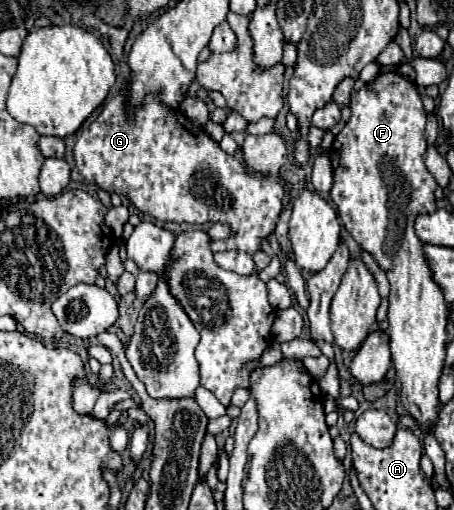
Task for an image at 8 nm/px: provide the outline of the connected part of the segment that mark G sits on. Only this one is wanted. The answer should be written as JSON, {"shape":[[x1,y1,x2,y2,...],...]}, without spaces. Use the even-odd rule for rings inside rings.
{"shape":[[122,88,106,106,104,110,100,112,100,116,78,136,76,144,74,144,74,160,76,160,76,168,78,172,88,180,88,182,94,182,98,188,106,190,106,192,116,192,120,196,126,196,142,214,148,214,152,216,154,220,158,222,186,222,186,224,206,224,206,222,218,222,218,224,226,224,230,228,230,238,226,240,218,240,218,242,212,242,212,252,226,252,226,250,238,250,238,252,248,252,248,254,254,254,262,248,262,242,274,234,276,226,278,226,278,220,280,220,280,212,284,208,284,188,282,184,274,178,274,176,266,176,266,174,258,174,258,172,248,172,246,164,244,162,238,162,236,156,230,156,226,152,222,152,220,144,202,128,202,126,196,126,190,118,184,116,184,112,176,110,176,108,170,108,166,104,160,102,158,94,146,94,142,104,140,106,134,106,130,110,130,90,128,88]]}

